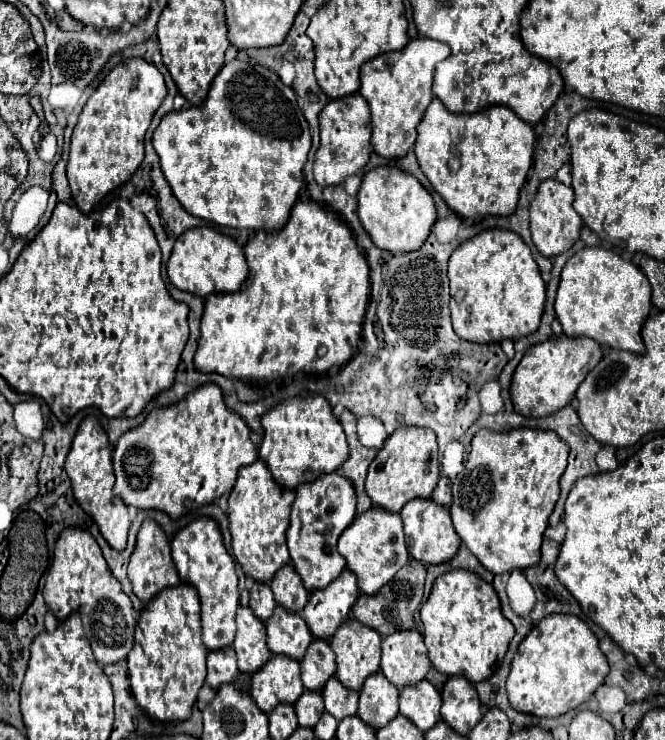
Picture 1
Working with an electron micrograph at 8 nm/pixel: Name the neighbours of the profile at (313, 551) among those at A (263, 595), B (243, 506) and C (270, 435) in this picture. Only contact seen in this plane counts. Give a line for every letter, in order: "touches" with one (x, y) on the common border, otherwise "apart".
A: apart
B: touches (287, 528)
C: touches (316, 476)

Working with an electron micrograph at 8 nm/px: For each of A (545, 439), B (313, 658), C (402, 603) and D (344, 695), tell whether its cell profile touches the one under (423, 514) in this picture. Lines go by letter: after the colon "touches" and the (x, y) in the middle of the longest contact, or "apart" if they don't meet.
A: touches (453, 525)
B: apart
C: touches (419, 561)
D: apart

